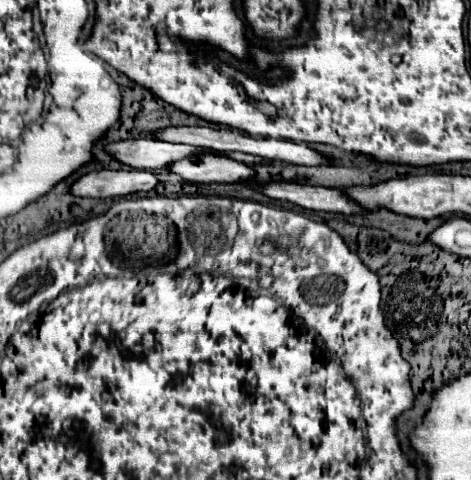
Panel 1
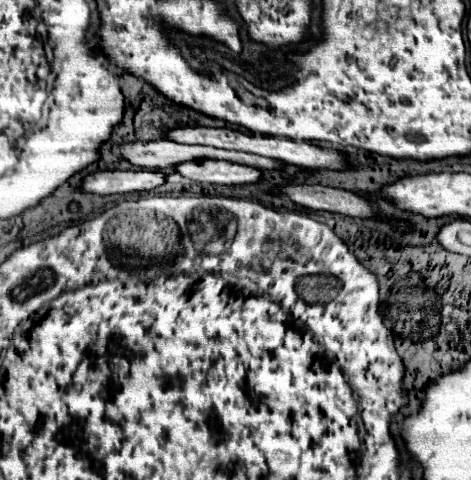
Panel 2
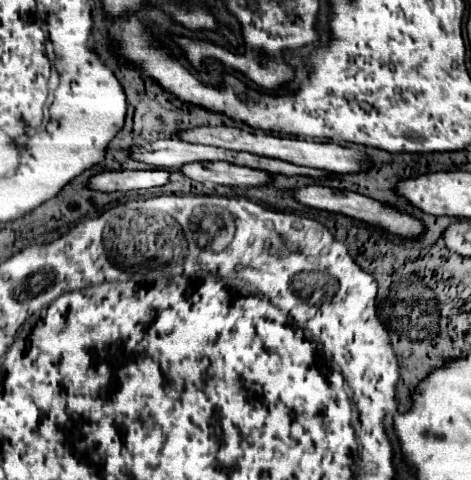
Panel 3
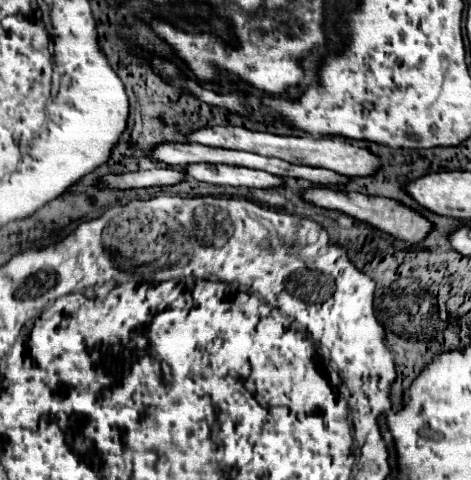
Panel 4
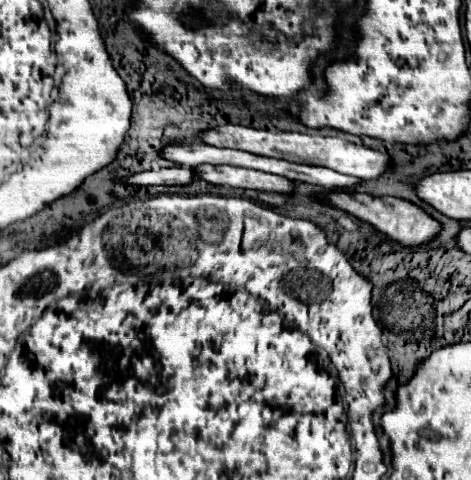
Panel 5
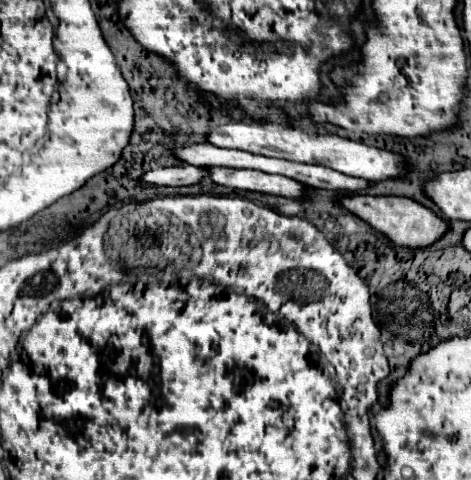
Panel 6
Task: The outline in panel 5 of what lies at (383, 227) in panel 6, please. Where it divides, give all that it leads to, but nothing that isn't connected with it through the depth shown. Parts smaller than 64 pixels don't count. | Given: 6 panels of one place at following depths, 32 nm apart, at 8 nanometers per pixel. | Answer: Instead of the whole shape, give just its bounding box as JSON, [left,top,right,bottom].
[326,192,440,246]

